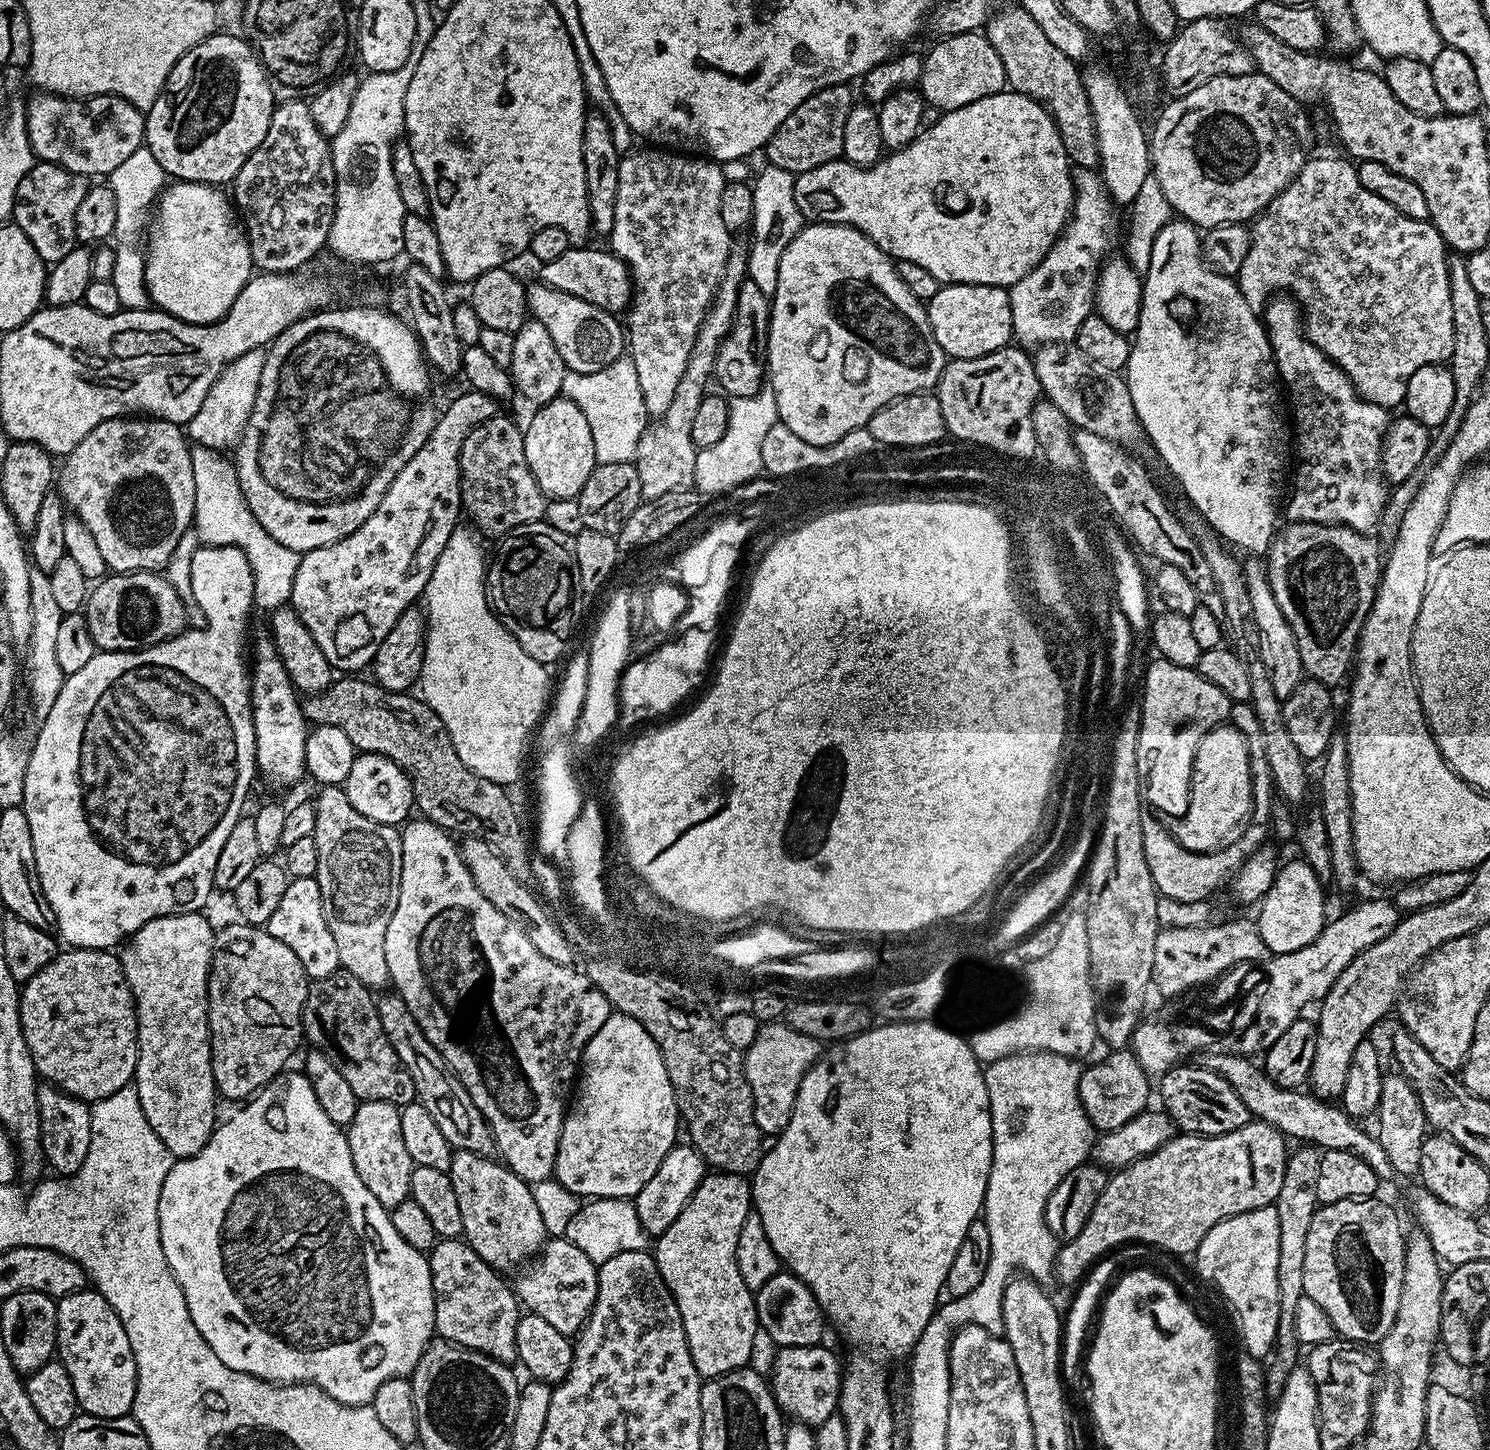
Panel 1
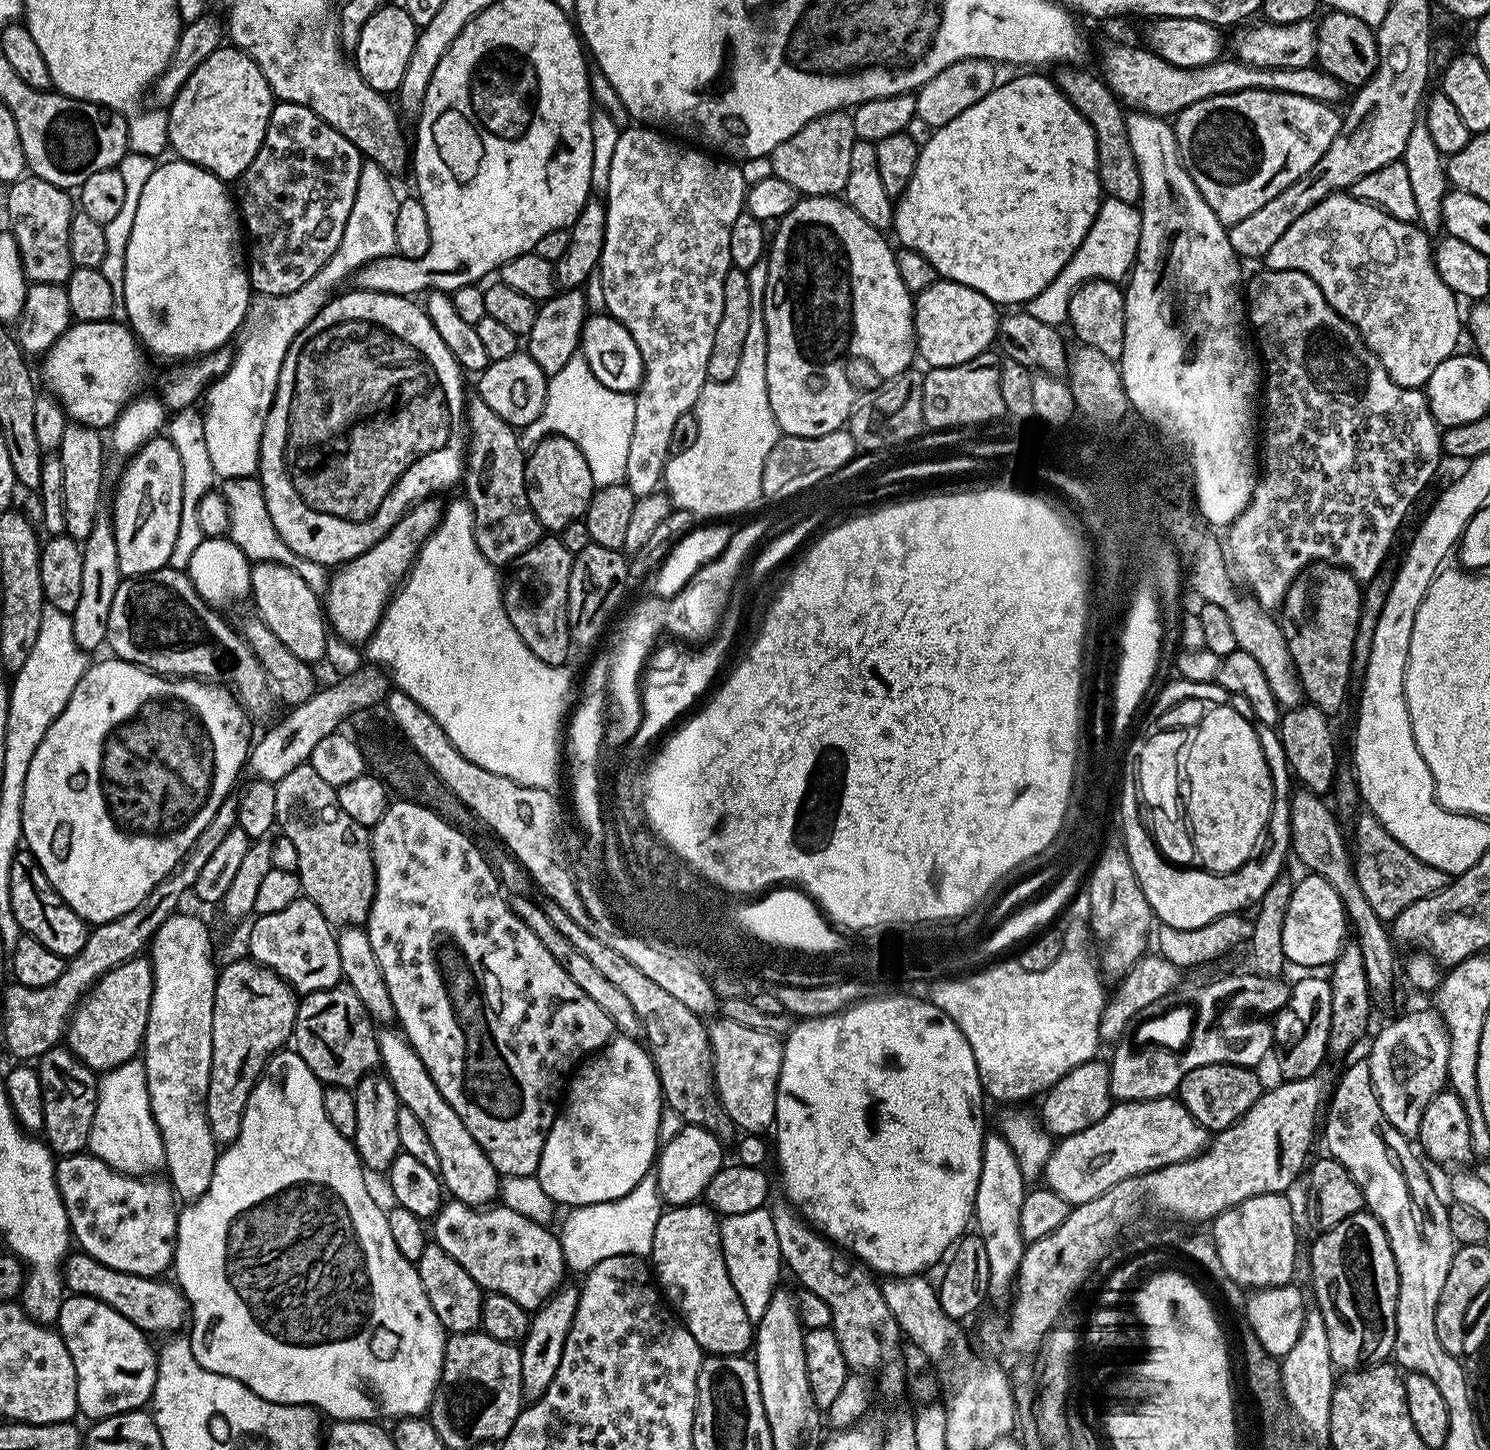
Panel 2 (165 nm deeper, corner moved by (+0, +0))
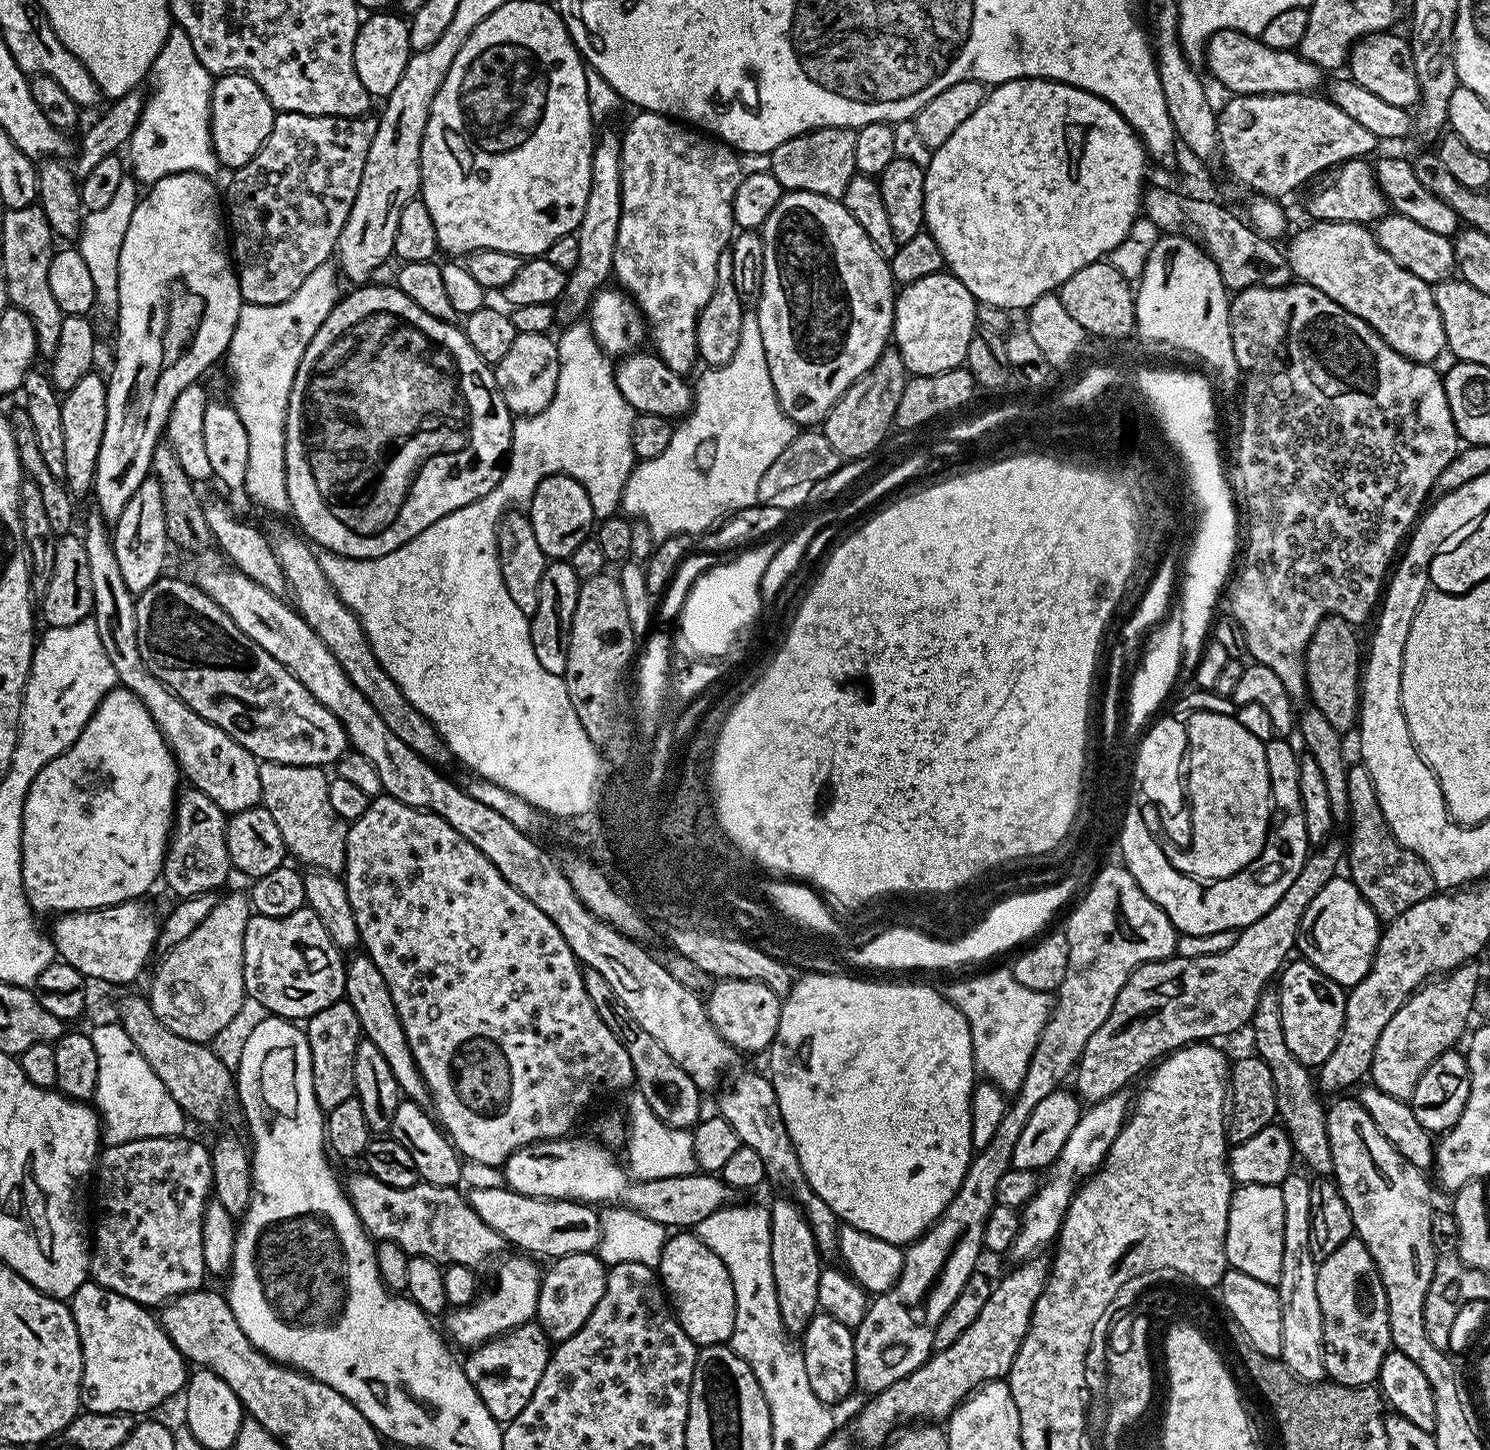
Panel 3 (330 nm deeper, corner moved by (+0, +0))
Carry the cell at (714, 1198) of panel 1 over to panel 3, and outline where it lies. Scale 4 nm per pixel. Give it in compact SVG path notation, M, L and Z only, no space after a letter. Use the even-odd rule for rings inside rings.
M680 1230L665 1239L658 1275L677 1322L696 1345L727 1345L731 1341L736 1317L734 1282L730 1282L722 1258L699 1240L695 1231Z

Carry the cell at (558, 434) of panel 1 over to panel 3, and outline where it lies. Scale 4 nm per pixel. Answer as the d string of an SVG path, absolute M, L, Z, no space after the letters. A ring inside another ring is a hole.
M564 472L538 482L538 490L534 490L534 498L526 506L526 515L532 523L534 538L538 538L538 546L542 546L549 561L571 558L574 550L593 535L596 520L590 494L586 494L584 487Z

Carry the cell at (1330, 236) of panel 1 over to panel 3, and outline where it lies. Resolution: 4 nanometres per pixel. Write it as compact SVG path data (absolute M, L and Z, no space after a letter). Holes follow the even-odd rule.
M1317 220L1309 223L1309 225L1309 228L1302 229L1301 232L1289 242L1288 248L1286 244L1288 264L1291 266L1293 277L1295 277L1297 281L1322 290L1322 294L1326 294L1326 298L1334 298L1334 302L1338 302L1338 306L1342 306L1346 310L1350 310L1350 314L1362 318L1362 322L1369 324L1390 347L1394 350L1398 350L1398 354L1402 354L1411 360L1417 360L1419 364L1432 364L1436 362L1436 359L1438 359L1440 355L1445 355L1448 347L1448 343L1446 342L1446 330L1442 326L1442 314L1438 314L1436 294L1433 285L1427 284L1422 278L1418 278L1418 274L1410 274L1410 270L1406 270L1400 266L1394 258L1390 258L1390 254L1386 254L1386 250L1382 250L1382 246L1376 241L1375 231L1373 231L1371 227L1355 224L1354 222L1326 222L1325 220Z

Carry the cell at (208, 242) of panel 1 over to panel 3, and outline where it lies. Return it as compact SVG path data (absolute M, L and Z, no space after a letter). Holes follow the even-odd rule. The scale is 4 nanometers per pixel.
M179 172L163 176L155 181L148 196L141 195L136 201L134 215L130 217L130 227L126 229L126 239L122 242L122 254L118 254L118 314L114 321L116 327L116 369L112 377L107 377L108 397L106 398L106 430L102 430L102 450L98 450L98 466L96 467L96 481L92 484L91 495L96 496L95 507L100 515L108 522L114 522L121 516L126 502L134 498L134 490L142 486L142 482L149 479L152 471L152 455L157 446L162 443L165 435L170 410L174 406L174 398L186 390L186 386L197 383L200 375L215 362L223 357L228 350L228 343L234 334L234 326L238 322L240 313L240 283L236 277L236 269L226 248L226 224L222 219L222 200L216 197L213 181L201 172Z

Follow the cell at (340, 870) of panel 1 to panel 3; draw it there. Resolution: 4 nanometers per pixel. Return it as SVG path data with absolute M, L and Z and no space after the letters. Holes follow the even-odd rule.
M263 761L258 770L262 782L262 807L270 810L278 830L282 830L285 849L307 867L321 872L340 874L346 862L349 821L334 814L330 806L329 773L314 766L290 766L282 762Z

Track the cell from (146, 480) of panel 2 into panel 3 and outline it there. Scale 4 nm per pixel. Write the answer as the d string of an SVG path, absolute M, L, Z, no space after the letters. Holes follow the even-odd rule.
M149 478L134 490L134 498L126 502L120 517L114 521L112 538L118 568L122 570L122 582L134 594L144 592L159 580L165 571L164 559L168 556L170 541L166 530L166 510L162 502L162 486L155 478ZM164 568L164 569L163 569Z

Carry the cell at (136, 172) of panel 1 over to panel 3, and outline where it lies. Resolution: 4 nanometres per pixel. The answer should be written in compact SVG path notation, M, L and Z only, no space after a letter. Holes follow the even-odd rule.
M125 174L114 198L102 210L84 212L80 222L78 247L86 266L90 269L90 279L94 281L96 295L95 315L108 322L115 321L118 314L118 254L122 254L122 242L126 239L126 229L130 227L130 217L134 215L138 191L137 181Z

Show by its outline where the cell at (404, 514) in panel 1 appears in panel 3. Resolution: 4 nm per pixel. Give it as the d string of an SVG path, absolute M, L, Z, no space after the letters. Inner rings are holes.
M516 333L509 352L494 366L502 402L506 402L513 417L533 416L550 406L558 386L559 369L556 341L551 335Z

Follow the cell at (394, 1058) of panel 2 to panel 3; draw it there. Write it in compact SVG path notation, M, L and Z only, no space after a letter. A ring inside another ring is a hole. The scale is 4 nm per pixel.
M366 954L356 955L360 956L354 957L353 960L349 959L346 964L344 995L348 1004L354 1006L354 1014L358 1014L358 1022L360 1023L363 1039L374 1042L374 1046L378 1046L378 1050L382 1050L382 1055L386 1057L386 1063L390 1065L390 1070L394 1070L394 1078L398 1082L401 1093L416 1104L427 1105L430 1100L428 1087L418 1070L414 1054L410 1050L410 1042L406 1038L406 1030L396 1013L394 998L390 998L390 986L386 986L386 978L382 978L382 970L378 970L378 966L374 966L374 962Z

